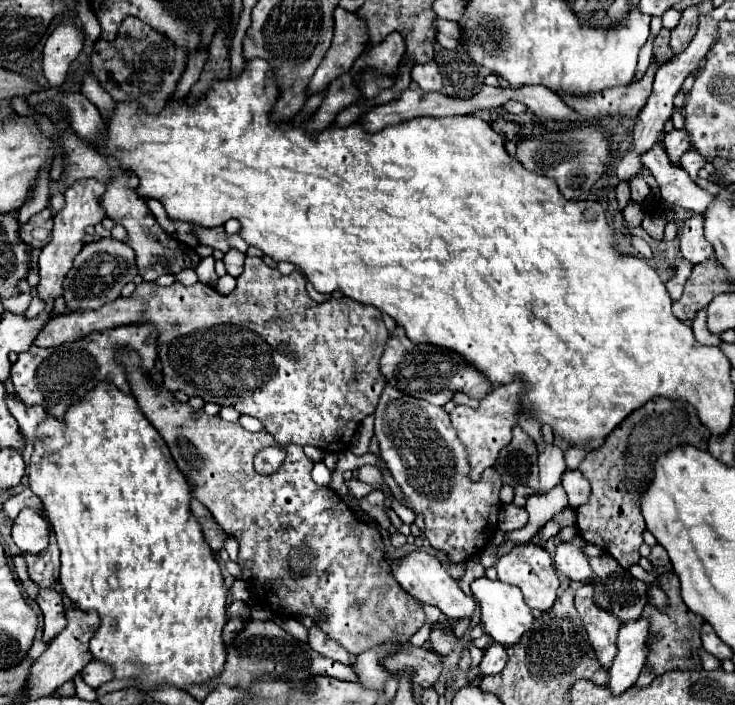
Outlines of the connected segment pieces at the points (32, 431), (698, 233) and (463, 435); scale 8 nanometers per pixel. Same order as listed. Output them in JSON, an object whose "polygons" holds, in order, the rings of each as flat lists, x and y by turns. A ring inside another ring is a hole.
{"polygons":[[[11,396,7,398,7,404,9,404,9,412,13,414,13,418,19,424,19,430,21,430,25,442,35,444,39,440,37,438,37,428,41,424,41,420,45,420,47,412,41,406,25,406,23,402,19,402]],[[693,216,681,224,681,256,691,264,701,264,713,258,713,248,703,238,703,216]],[[513,380,509,384,503,384,489,392,481,402,479,408,469,408,469,406,455,406,455,410,449,414,451,424,457,432,457,438,465,444,467,456,469,456,469,478,479,480,481,472,489,466,495,464,497,454,503,446,511,442,511,428,517,420,517,404,519,404,519,394,521,394,523,382]]]}

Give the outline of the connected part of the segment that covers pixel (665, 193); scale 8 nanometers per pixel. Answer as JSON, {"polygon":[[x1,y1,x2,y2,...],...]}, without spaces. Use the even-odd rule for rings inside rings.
{"polygon":[[655,144,649,152,643,154,643,166,651,170,659,184,661,200,667,208,681,206,697,214,705,214,709,204,715,200,715,194,695,184,683,168,675,168,661,144]]}

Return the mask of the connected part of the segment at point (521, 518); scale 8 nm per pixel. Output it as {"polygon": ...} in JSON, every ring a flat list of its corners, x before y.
{"polygon":[[512,503,503,505,501,511,504,511,504,513,501,514,498,528,504,532,521,529,528,522,527,511]]}

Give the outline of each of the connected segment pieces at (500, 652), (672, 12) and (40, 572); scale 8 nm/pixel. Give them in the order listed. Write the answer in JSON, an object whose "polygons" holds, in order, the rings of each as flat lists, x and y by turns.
{"polygons":[[[493,642,493,644,485,650,485,656,483,656,481,664,479,664,479,676,491,676,491,674,501,672,501,670,505,668,505,662,507,662,505,646]],[[669,8,669,10,663,14,663,26,665,26,667,30,673,30,673,28,679,24,679,16,681,16,681,10]],[[51,532,49,538,49,546,37,554,37,556,27,556,23,558,29,570,29,576,33,582,37,582,39,586,57,586,59,582,59,548,55,542,55,534]]]}

